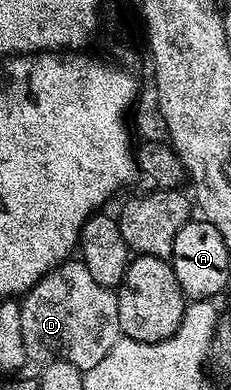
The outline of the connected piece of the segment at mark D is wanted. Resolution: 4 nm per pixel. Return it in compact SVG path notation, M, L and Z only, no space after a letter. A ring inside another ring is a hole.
M69 258L47 272L29 292L23 293L19 305L24 355L31 363L33 360L38 364L37 366L44 366L54 360L68 360L82 373L86 373L98 366L98 362L102 362L106 354L110 354L110 346L114 346L114 342L118 342L122 335L118 322L116 292L106 286L98 286L98 282L94 282L90 275L90 270L86 270L86 266L76 258Z

